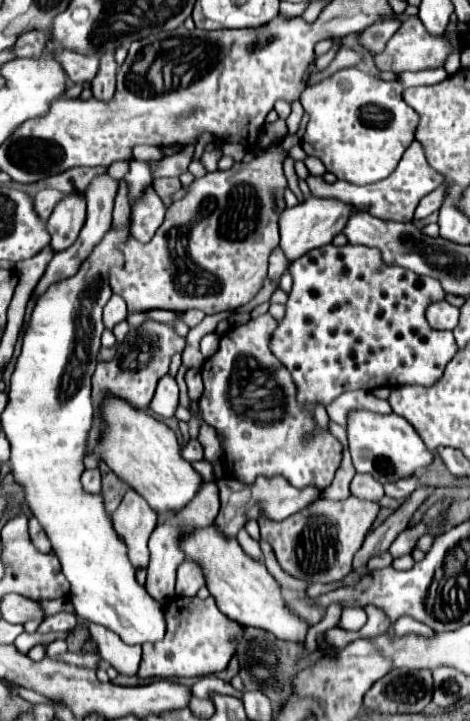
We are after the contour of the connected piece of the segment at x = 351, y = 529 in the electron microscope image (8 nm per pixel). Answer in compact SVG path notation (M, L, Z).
M350 496L340 502L316 500L282 522L260 518L258 524L262 538L270 542L278 564L286 574L300 580L320 580L324 584L332 584L342 582L352 572L352 558L362 546L378 510L378 504Z

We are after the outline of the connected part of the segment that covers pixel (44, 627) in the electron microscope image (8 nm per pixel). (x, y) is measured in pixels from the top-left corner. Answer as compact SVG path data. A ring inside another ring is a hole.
M58 612L54 616L46 616L44 622L38 626L38 632L40 634L46 634L46 632L68 632L76 626L76 616L70 614L70 612Z

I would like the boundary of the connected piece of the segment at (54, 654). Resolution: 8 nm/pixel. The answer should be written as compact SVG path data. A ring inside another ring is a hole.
M54 640L54 642L50 642L46 646L46 658L58 658L58 656L62 656L66 652L68 652L66 640Z

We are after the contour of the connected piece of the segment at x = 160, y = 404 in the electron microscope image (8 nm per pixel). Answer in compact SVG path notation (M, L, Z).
M166 374L158 382L150 408L162 418L172 418L176 412L176 406L178 406L178 384L170 374Z

